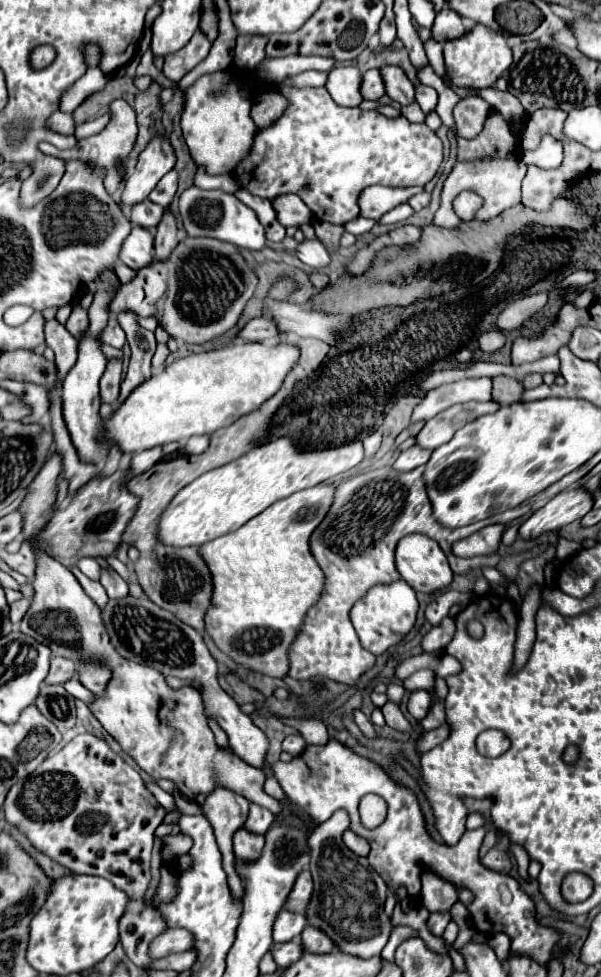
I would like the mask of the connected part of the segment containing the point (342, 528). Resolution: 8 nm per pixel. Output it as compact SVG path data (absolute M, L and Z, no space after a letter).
M390 465L378 467L360 475L354 475L342 481L334 491L334 501L330 511L320 521L320 525L310 535L310 553L316 559L318 567L324 573L324 589L320 599L308 609L296 639L288 649L288 677L292 679L334 679L346 685L356 685L358 677L368 671L376 657L358 643L358 635L348 619L350 607L374 585L374 583L392 583L400 579L394 565L394 549L398 539L410 533L424 533L440 543L448 555L450 567L456 573L466 573L476 567L494 567L498 557L472 557L458 559L450 553L450 545L464 535L470 535L486 525L510 523L516 519L516 509L494 515L486 521L462 527L448 529L436 523L430 511L430 501L426 495L426 483L422 479L424 467L412 471L394 471Z

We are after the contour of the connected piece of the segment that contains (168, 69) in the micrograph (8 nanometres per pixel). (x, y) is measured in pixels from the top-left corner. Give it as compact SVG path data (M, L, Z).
M198 29L194 37L180 51L174 51L172 55L164 57L164 69L162 69L164 75L172 81L180 81L208 55L210 47L212 47L212 41L208 41L208 37Z

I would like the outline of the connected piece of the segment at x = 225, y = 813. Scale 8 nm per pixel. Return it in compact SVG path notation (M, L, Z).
M218 787L218 791L214 791L214 795L208 795L206 801L200 805L202 813L206 815L206 819L210 821L212 829L214 829L216 843L222 853L222 867L226 871L230 893L238 901L242 901L242 897L244 897L244 881L234 867L236 857L232 851L232 835L238 831L238 827L240 829L244 827L244 823L248 819L248 807L250 807L248 799L244 799L238 793L226 791L222 787Z

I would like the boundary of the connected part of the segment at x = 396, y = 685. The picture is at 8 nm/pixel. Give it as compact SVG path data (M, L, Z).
M398 681L391 682L387 685L387 697L388 701L393 701L400 704L404 696L405 689L402 684Z

